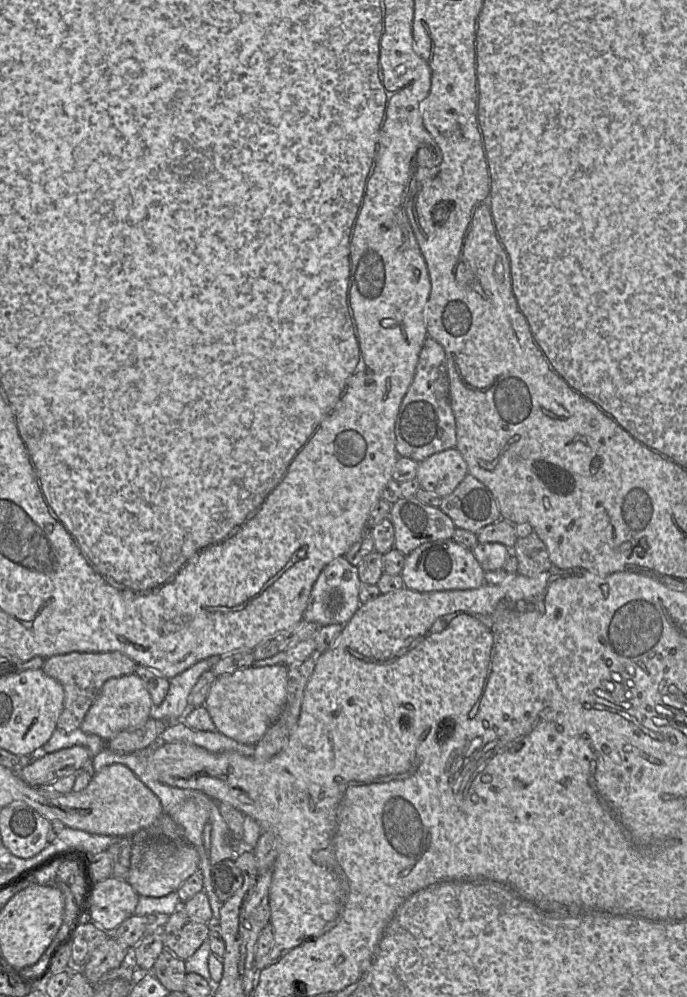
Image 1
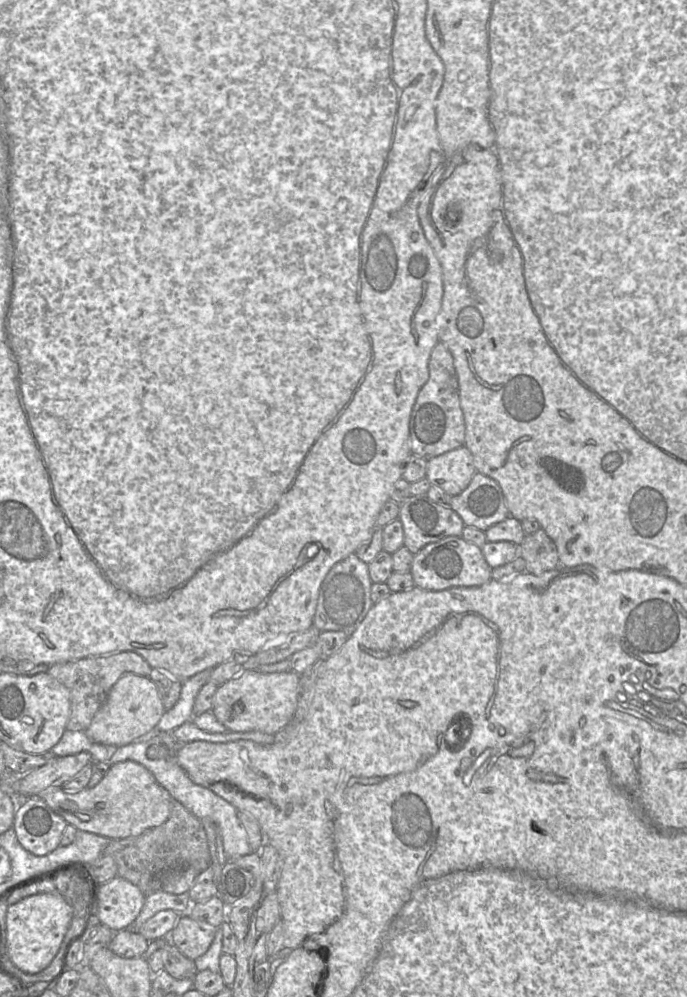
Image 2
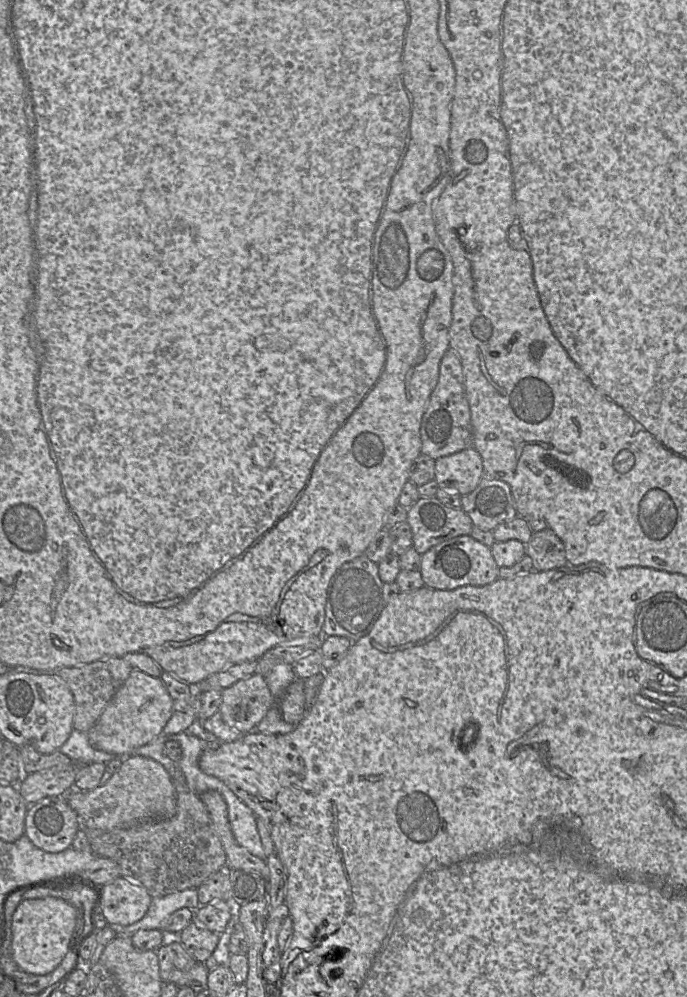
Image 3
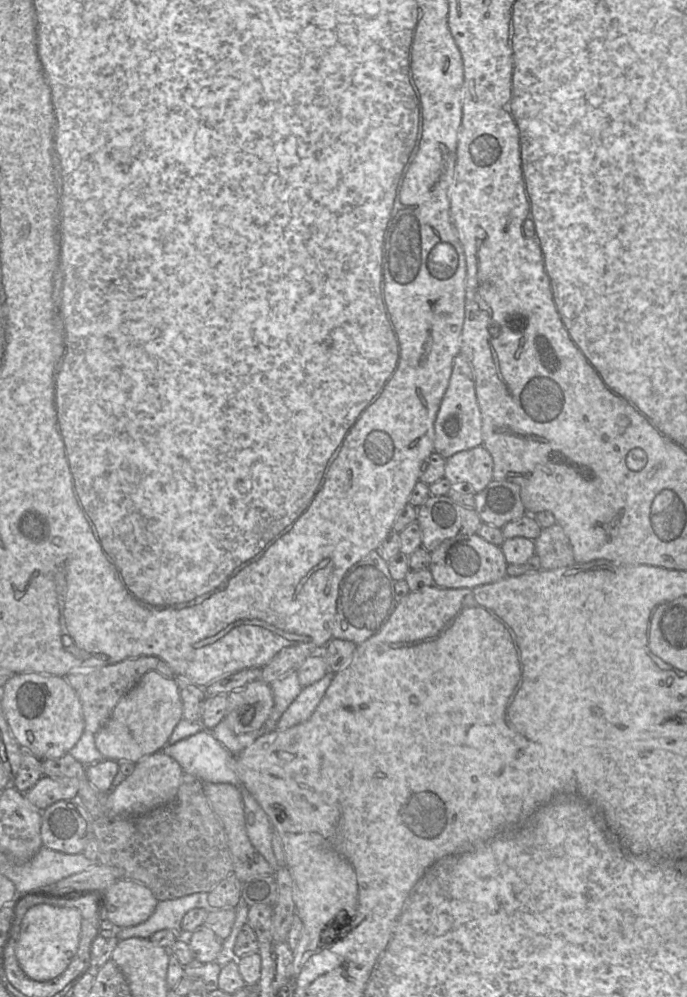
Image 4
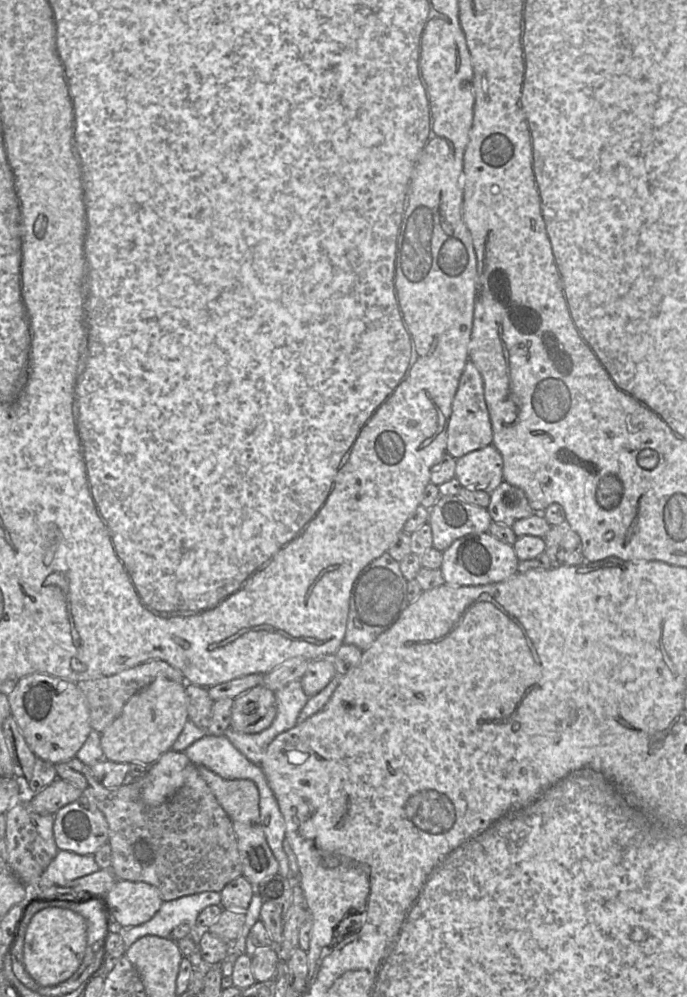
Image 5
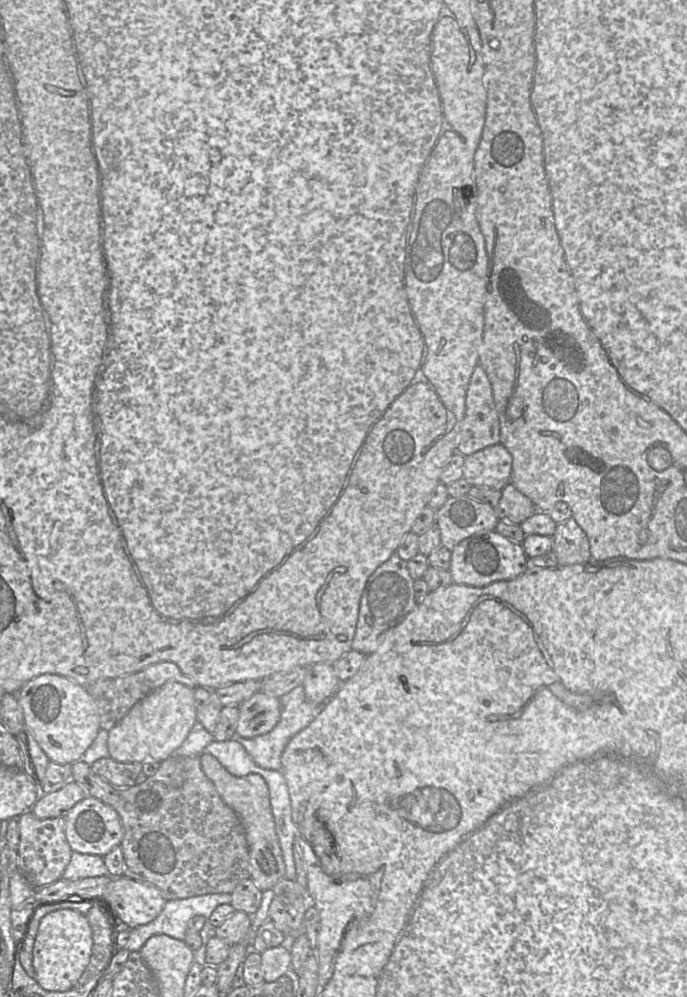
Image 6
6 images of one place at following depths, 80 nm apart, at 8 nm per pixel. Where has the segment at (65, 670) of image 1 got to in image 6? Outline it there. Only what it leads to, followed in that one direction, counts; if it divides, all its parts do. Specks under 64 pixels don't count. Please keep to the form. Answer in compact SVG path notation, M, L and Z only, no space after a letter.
M171 661L157 662L137 672L99 679L86 685L98 708L100 728L111 730L142 698L169 681L182 683L192 689L200 686Z

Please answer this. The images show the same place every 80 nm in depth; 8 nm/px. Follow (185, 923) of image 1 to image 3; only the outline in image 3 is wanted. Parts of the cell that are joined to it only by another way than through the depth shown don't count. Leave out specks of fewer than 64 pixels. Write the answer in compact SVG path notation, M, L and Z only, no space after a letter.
M193 921L177 938L195 961L205 962L217 947L220 935Z

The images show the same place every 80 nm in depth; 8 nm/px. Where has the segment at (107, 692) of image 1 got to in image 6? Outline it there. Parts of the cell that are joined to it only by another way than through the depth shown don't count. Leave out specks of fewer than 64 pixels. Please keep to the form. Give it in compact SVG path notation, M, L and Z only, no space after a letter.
M169 681L142 698L108 731L109 757L121 763L163 762L187 738L197 722L194 689Z

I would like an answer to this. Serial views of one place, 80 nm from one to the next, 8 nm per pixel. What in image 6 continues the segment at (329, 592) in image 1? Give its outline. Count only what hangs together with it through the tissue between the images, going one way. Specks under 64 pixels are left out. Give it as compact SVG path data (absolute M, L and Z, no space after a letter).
M396 553L379 565L367 580L360 598L359 614L351 648L369 655L379 642L380 636L398 624L417 604L414 598L414 579L407 562Z

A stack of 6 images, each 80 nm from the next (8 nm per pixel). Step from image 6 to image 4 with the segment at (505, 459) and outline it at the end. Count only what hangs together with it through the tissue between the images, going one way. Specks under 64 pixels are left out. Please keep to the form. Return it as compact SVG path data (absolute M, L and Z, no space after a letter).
M484 446L457 452L446 459L444 479L447 479L452 489L465 493L476 494L483 490L493 480L493 459Z

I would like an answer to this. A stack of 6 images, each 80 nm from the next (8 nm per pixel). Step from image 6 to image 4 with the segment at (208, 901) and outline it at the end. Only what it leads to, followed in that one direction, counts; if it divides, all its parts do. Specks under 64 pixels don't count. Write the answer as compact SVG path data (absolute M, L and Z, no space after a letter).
M198 892L172 900L158 901L153 914L145 922L125 927L117 937L120 941L129 938L149 938L160 930L180 930L184 915L195 908L209 908L208 893Z

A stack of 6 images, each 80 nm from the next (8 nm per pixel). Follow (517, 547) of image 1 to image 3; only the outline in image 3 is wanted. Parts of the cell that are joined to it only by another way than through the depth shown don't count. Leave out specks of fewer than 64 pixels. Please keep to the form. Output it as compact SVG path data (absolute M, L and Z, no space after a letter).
M548 527L539 532L532 532L525 548L526 555L533 561L533 571L544 572L562 568L568 564L563 542Z

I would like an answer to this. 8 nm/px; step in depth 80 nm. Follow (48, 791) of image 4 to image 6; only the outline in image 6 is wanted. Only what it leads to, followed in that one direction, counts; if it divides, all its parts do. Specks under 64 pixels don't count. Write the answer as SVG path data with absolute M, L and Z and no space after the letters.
M71 780L56 792L42 794L30 812L41 820L63 817L73 806L88 797L87 790Z

